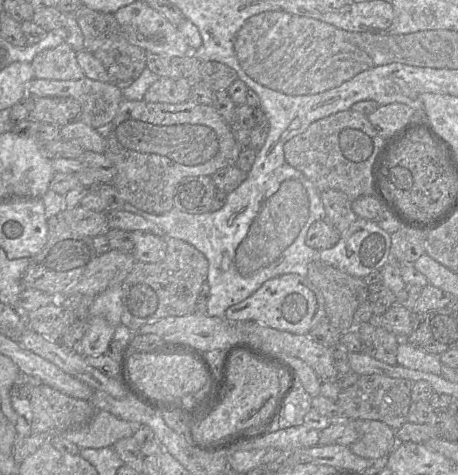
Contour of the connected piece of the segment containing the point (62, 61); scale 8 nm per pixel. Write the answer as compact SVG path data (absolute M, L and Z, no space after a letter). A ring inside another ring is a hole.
M66 42L36 54L31 65L37 79L67 81L85 77L77 62L76 52Z

